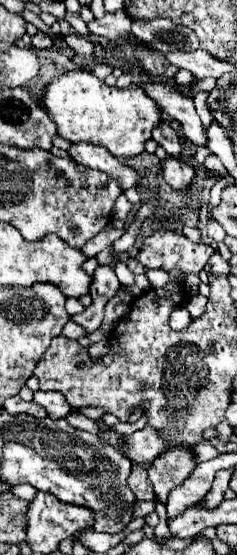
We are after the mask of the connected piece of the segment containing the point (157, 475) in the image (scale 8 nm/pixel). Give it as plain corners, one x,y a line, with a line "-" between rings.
174,447
174,451
166,451
166,455
158,459
158,463
152,463
148,467
148,477
154,485
160,503
168,499
168,491
178,487
178,483
182,483
190,475
190,471
194,471
194,467
196,467
194,459
190,459
190,455
182,451
182,447
180,449

